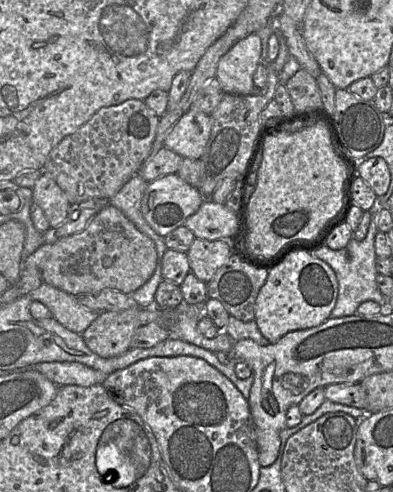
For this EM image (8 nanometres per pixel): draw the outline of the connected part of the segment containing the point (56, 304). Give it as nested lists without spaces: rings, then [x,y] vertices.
[[[42,283],[28,293],[31,300],[39,300],[52,313],[52,316],[72,332],[81,334],[98,317],[98,311],[89,310],[80,305],[76,296]]]

